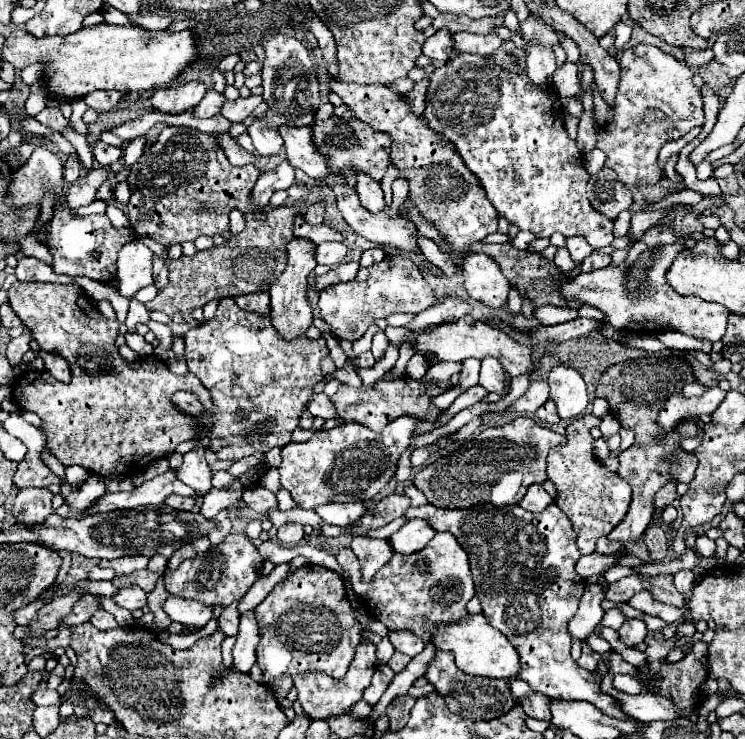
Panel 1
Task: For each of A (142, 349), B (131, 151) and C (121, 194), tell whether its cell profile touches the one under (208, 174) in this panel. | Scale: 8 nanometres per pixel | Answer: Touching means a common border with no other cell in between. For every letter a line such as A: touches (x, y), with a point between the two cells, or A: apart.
A: apart
B: touches (140, 158)
C: touches (129, 187)

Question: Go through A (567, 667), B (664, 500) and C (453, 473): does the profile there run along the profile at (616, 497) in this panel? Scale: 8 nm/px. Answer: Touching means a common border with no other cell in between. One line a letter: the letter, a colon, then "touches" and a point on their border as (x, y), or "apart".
A: touches (571, 526)
B: apart
C: touches (550, 452)

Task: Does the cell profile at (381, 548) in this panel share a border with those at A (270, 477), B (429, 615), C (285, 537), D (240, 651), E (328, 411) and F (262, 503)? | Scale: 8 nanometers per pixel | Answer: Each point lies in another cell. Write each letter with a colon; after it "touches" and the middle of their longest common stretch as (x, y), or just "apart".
A: apart
B: touches (360, 565)
C: apart
D: apart
E: apart
F: apart

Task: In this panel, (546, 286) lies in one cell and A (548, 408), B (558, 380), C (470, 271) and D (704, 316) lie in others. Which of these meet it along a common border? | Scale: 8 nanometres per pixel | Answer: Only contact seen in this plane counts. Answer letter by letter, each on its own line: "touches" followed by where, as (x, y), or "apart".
A: apart
B: apart
C: touches (495, 264)
D: touches (570, 296)

